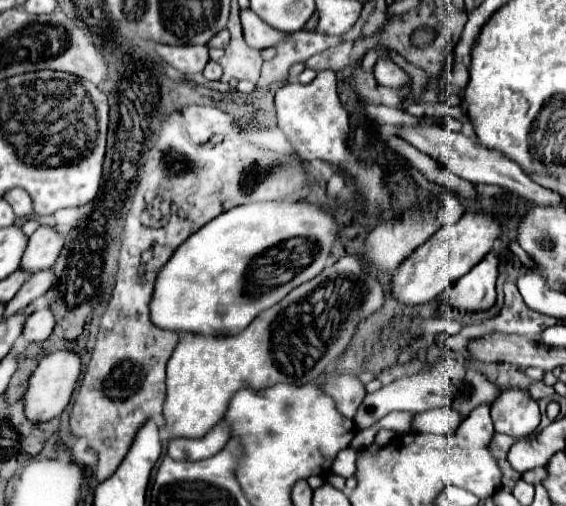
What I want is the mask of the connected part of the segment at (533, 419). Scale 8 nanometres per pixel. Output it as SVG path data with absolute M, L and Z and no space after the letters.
M504 390L492 406L492 420L496 432L526 438L540 424L538 402L526 390Z

